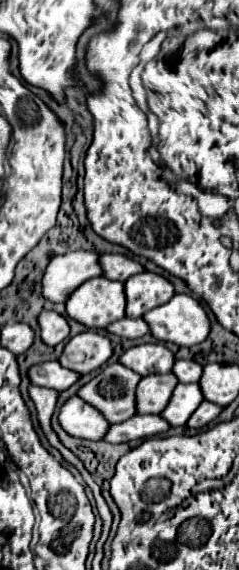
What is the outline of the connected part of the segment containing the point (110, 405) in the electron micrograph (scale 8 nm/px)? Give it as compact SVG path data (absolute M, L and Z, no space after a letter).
M121 363L107 365L77 395L93 405L109 423L123 423L135 415L135 387L141 375Z

